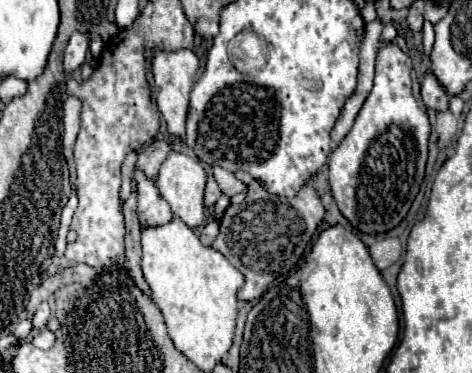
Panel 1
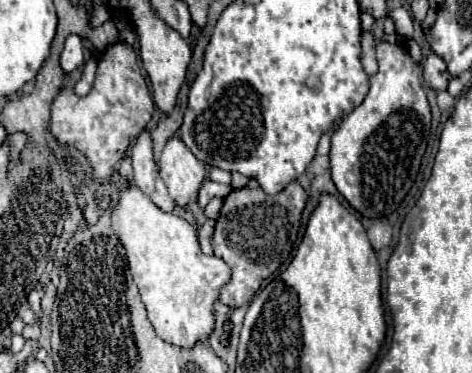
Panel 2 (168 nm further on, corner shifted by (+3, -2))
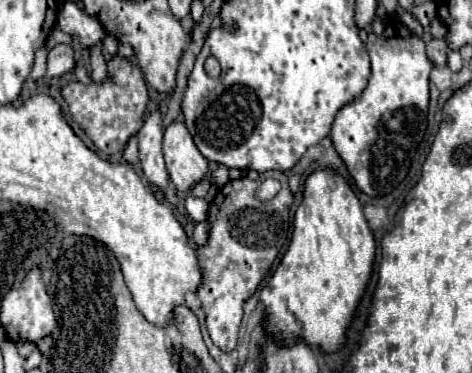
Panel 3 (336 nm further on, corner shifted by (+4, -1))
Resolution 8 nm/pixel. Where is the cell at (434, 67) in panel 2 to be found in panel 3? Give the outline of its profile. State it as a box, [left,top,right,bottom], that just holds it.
[426,39,448,67]

